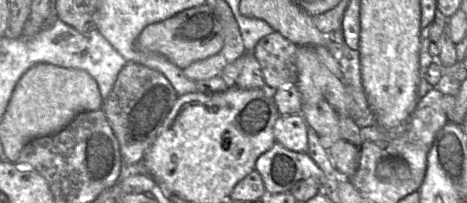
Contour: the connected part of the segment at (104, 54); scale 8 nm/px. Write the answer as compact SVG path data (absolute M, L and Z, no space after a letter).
M57 18L52 23L46 23L45 26L47 26L45 30L41 30L34 37L19 39L21 48L29 52L30 68L40 63L47 63L86 71L96 80L104 101L109 96L119 71L127 63L124 57L98 30L80 33Z

